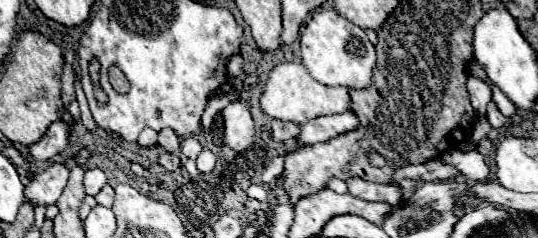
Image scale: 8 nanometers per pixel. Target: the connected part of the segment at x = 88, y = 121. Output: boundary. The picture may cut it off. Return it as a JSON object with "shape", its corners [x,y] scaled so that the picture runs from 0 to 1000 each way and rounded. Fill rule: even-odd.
{"shape":[[[141,328],[138,349],[141,416],[145,420],[149,466],[151,466],[151,504],[156,529],[164,546],[173,546],[182,534],[180,517],[177,513],[171,479],[167,479],[167,458],[164,450],[164,433],[152,374],[151,345],[145,328]]]}

